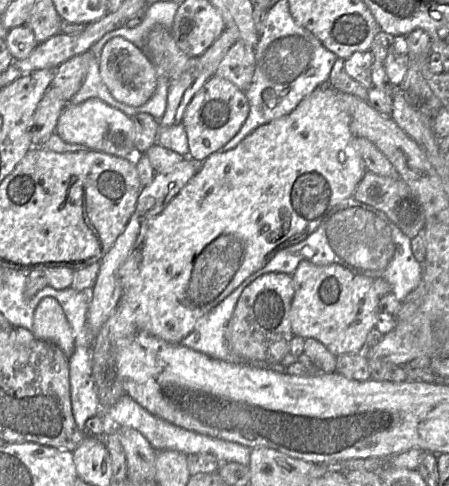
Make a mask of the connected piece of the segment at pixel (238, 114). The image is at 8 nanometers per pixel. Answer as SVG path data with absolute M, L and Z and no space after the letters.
M215 74L211 76L188 103L181 121L187 135L188 157L201 164L237 134L248 113L249 103L245 92L224 78Z

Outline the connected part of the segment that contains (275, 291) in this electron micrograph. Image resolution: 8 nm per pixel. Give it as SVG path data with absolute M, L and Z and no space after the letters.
M267 273L248 285L225 328L225 341L230 353L244 360L280 363L289 353L294 336L290 323L293 295L292 276L284 273Z

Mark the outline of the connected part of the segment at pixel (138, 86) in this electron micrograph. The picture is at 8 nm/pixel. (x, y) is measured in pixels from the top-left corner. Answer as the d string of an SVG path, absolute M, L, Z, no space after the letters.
M123 37L110 39L98 60L100 77L117 101L135 107L145 104L154 94L157 86L157 69L147 55L132 42Z

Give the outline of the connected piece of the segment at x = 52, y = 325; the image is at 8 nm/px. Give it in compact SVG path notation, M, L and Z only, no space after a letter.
M47 297L38 305L33 320L33 336L59 347L70 358L75 351L72 329L57 300Z

